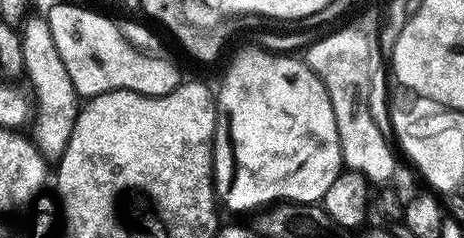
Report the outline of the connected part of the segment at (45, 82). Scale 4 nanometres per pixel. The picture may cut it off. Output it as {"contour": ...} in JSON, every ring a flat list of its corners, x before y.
{"contour":[[33,16,27,17,25,21,21,23,20,33,22,35,22,51,24,52,24,64,22,69,24,71,25,81,30,81,30,86,34,89,34,98,32,94,32,102,38,105,38,111,33,111,32,122,34,118,34,134,32,133,32,141,35,146,37,146,39,152,42,154,43,158,47,160,57,160,62,157,64,148,68,148,68,140,72,136,72,128,76,124,76,116,80,109,80,95,74,90,74,85,72,84,72,76,68,76,68,68,64,68,64,60,60,60,60,52,56,52,56,40,52,40,52,28,46,23,45,17,39,16,39,18,33,18]]}

